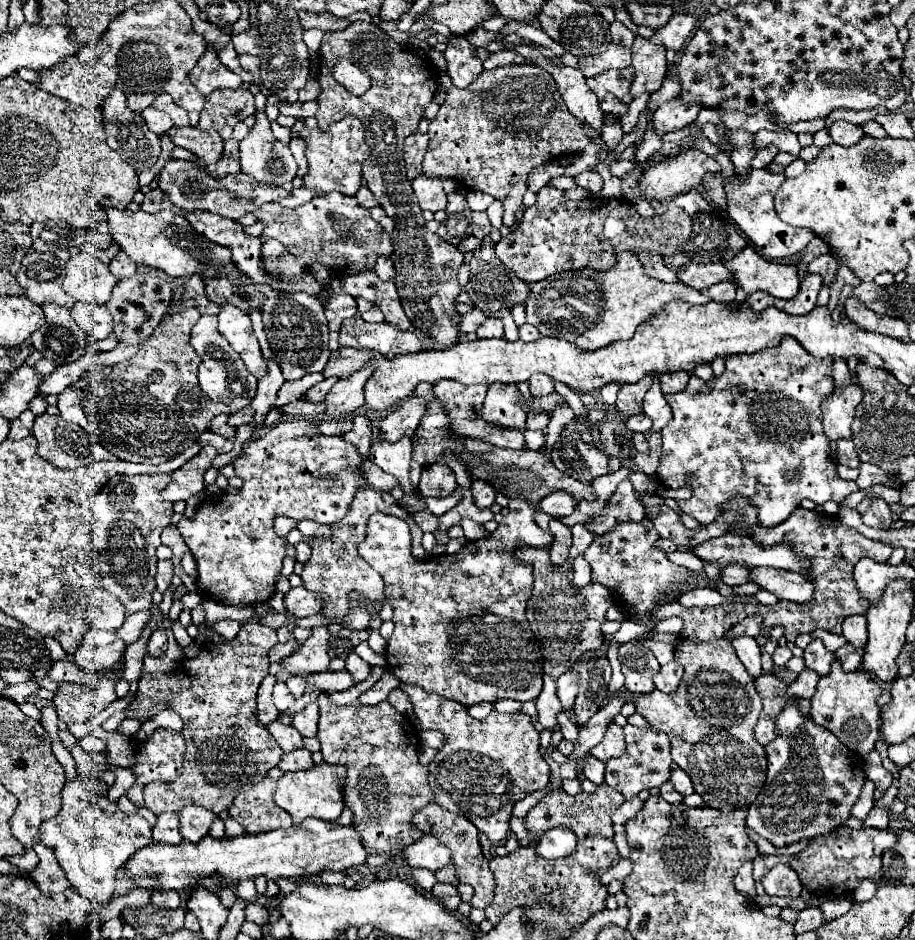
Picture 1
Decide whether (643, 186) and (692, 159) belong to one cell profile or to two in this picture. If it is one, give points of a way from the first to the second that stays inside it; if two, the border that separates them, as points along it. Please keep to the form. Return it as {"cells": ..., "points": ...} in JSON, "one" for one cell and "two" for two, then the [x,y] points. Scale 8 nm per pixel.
{"cells":"one","points":[[668,171]]}

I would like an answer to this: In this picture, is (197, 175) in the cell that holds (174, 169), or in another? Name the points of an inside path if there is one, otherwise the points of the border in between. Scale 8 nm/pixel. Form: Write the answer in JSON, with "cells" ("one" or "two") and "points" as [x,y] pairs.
{"cells":"one","points":[[185,167]]}

